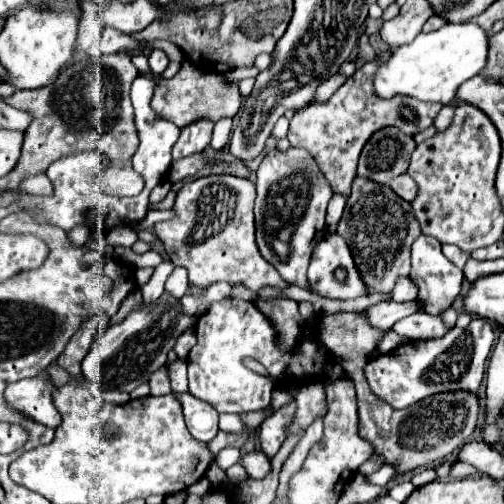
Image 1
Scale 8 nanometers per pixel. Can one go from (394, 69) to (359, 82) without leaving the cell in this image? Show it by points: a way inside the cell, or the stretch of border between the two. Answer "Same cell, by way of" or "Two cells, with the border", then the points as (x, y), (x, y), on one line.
Two cells, with the border (392, 49), (390, 60), (386, 61), (378, 69), (377, 75), (374, 77), (374, 91), (381, 98), (386, 99), (392, 99), (396, 95), (405, 95)

